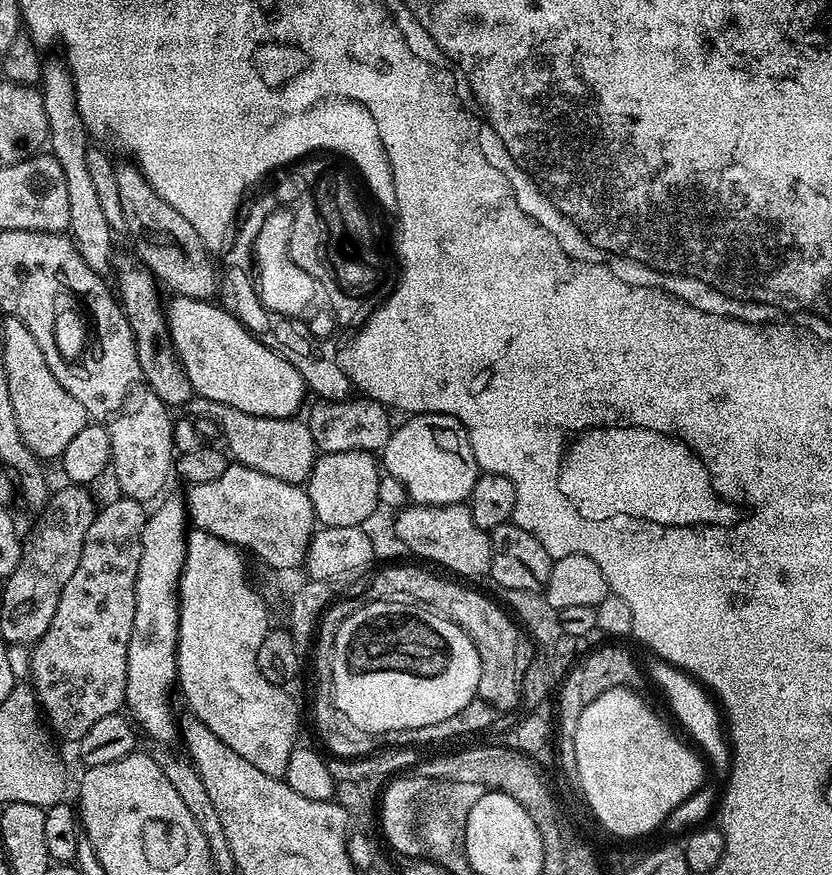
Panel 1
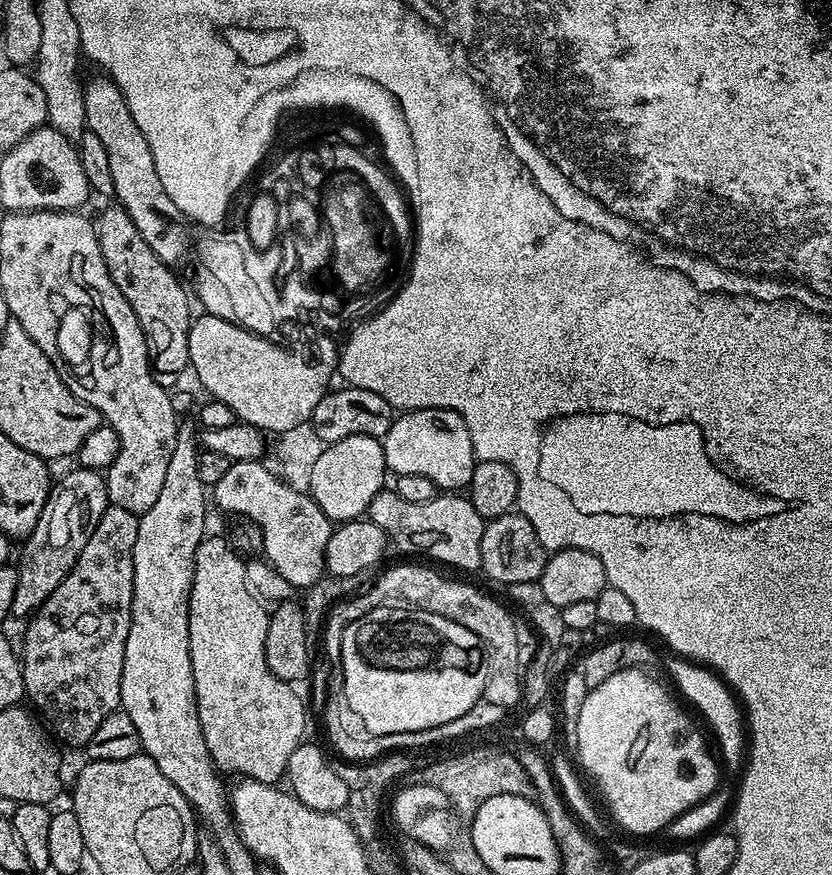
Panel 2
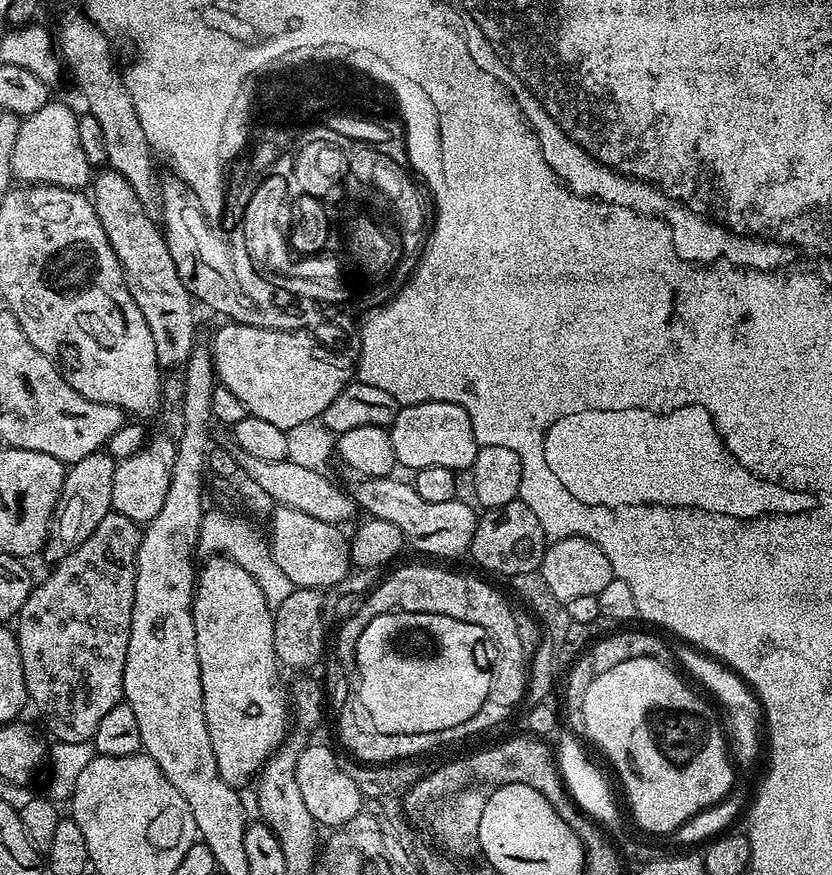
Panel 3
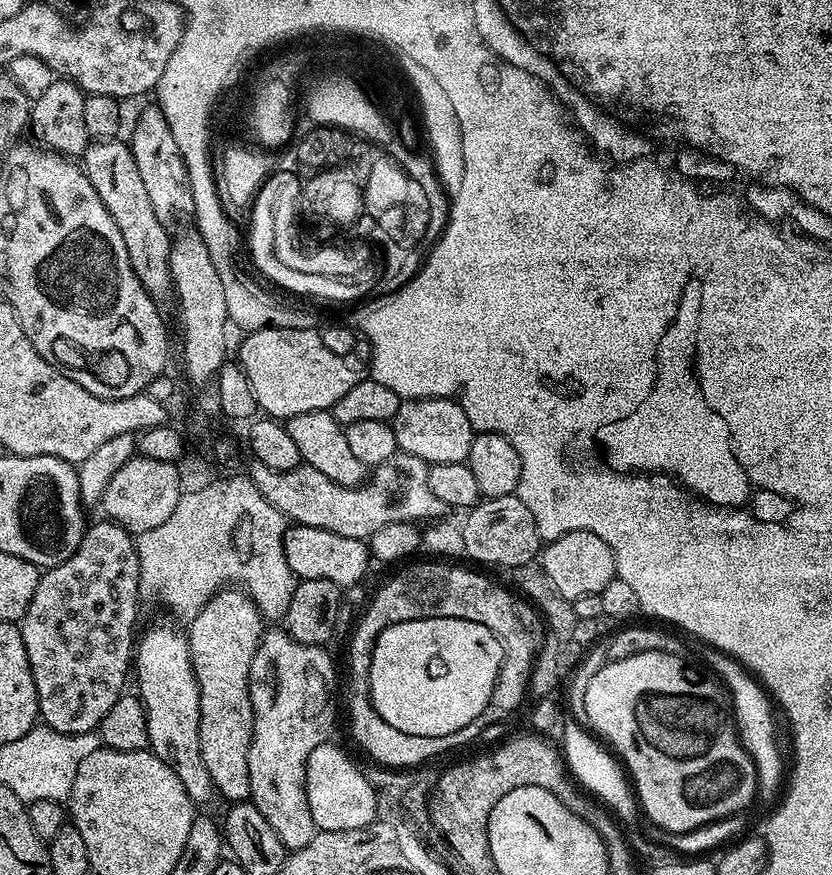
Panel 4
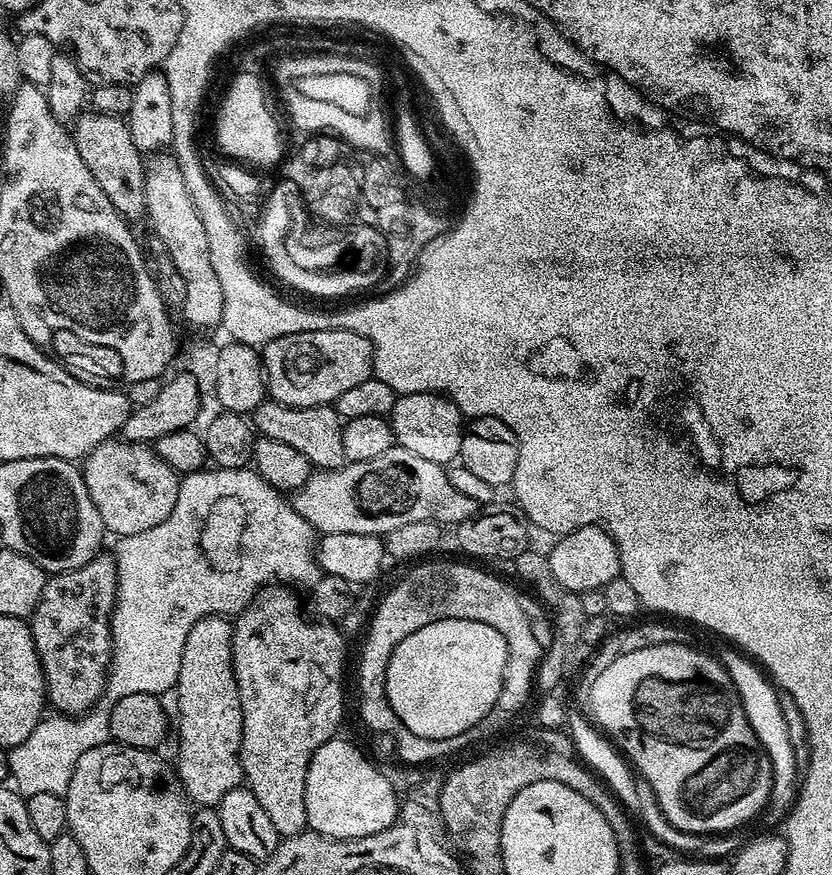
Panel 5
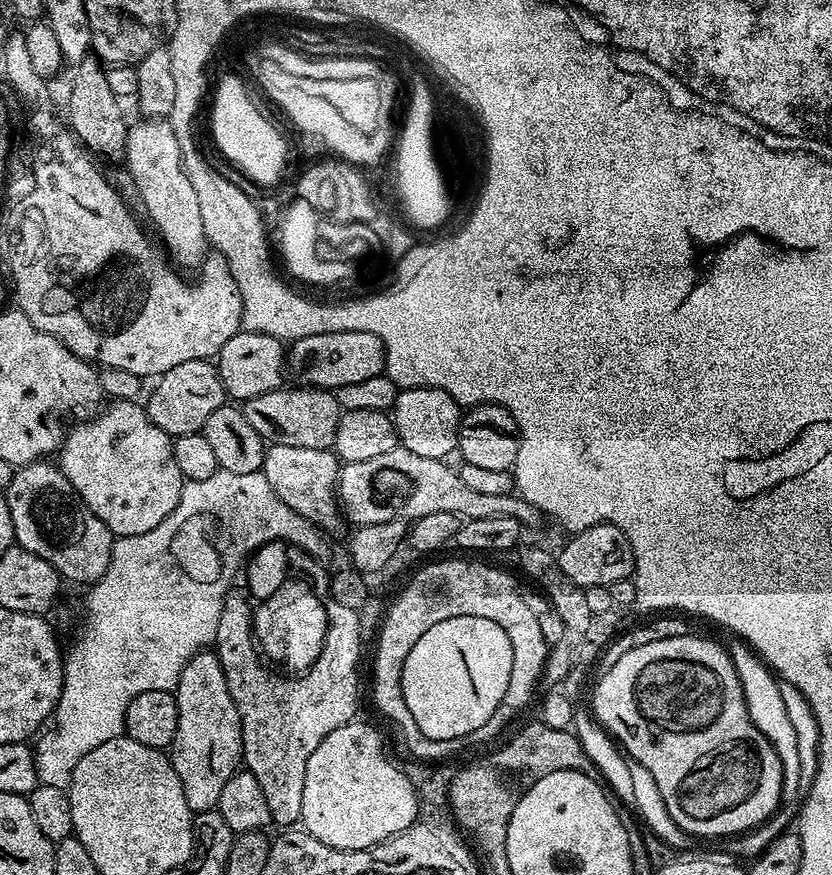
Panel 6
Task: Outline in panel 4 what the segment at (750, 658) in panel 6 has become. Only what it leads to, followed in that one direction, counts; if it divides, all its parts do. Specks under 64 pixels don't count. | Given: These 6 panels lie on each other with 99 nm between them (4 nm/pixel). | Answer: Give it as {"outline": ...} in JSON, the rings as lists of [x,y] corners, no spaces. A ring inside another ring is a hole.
{"outline":[[[708,650],[704,660],[728,689],[734,713],[734,727],[740,741],[744,743],[744,748],[756,764],[756,791],[759,803],[768,804],[767,806],[775,805],[786,784],[786,760],[784,764],[783,758],[780,757],[780,744],[776,741],[776,724],[772,721],[773,705],[770,703],[769,693],[743,664],[739,664],[725,652]]]}

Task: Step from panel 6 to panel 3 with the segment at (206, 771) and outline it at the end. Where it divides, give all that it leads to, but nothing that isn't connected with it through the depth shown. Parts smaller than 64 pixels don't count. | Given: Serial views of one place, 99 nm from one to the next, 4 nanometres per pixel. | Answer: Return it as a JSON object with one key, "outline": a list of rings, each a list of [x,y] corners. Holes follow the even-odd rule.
{"outline":[[[212,554],[205,560],[208,561],[204,565],[200,564],[198,568],[196,590],[192,597],[192,617],[194,618],[194,634],[198,642],[198,662],[202,670],[202,702],[206,714],[206,730],[210,734],[210,746],[214,746],[214,759],[218,761],[218,774],[222,774],[222,778],[226,778],[226,782],[231,788],[240,790],[251,776],[253,779],[259,773],[265,762],[268,761],[268,757],[273,755],[279,749],[276,747],[283,742],[286,724],[288,720],[290,722],[290,700],[286,695],[286,688],[280,685],[279,674],[276,673],[278,661],[274,654],[274,622],[272,621],[274,609],[266,602],[262,590],[258,590],[258,582],[254,582],[254,578],[250,578],[250,574],[246,574],[246,570],[242,570],[242,566],[238,566],[238,562],[234,562],[228,556]]]}

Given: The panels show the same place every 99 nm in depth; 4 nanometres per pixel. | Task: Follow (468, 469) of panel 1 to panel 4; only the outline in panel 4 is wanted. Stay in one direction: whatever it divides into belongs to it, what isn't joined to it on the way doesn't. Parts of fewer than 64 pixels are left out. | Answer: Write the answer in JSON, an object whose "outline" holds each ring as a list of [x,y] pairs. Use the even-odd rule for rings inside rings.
{"outline":[[[404,400],[390,423],[397,449],[401,452],[414,454],[429,465],[467,461],[474,433],[470,418],[466,418],[462,406],[458,406],[455,400]]]}

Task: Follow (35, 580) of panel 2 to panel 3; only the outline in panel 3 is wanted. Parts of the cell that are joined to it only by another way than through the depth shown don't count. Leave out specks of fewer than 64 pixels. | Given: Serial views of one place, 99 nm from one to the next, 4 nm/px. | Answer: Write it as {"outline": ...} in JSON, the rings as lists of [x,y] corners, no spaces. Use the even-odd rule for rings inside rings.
{"outline":[[[101,450],[86,454],[86,458],[74,462],[65,471],[60,500],[56,504],[54,523],[42,553],[43,559],[49,560],[49,565],[56,565],[62,558],[66,558],[66,554],[70,554],[78,546],[82,546],[82,542],[86,542],[86,538],[90,538],[90,534],[94,534],[94,526],[98,526],[98,522],[102,522],[102,518],[106,518],[106,514],[112,511],[114,470],[117,463],[118,461],[113,456],[108,455],[107,451]]]}

